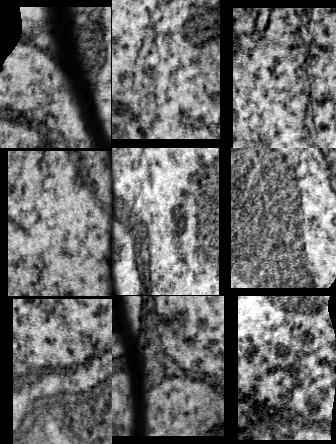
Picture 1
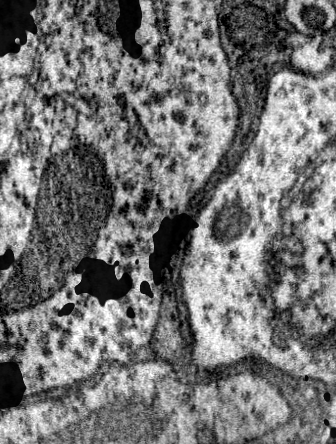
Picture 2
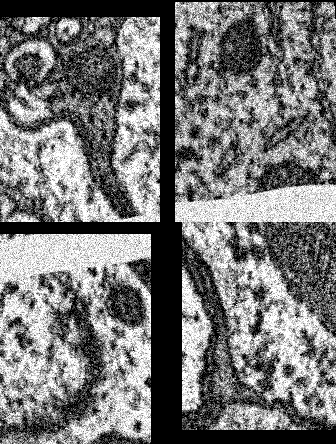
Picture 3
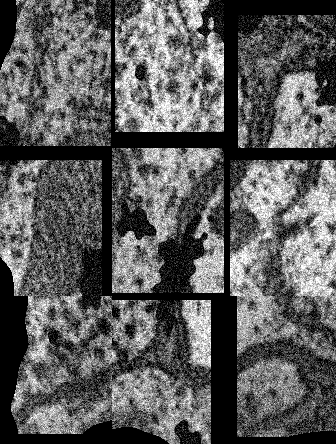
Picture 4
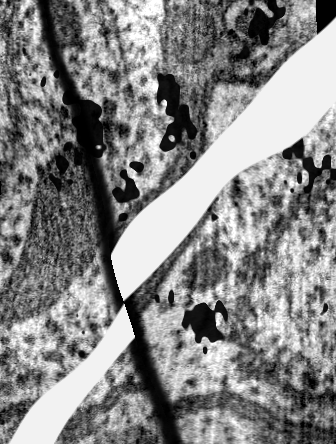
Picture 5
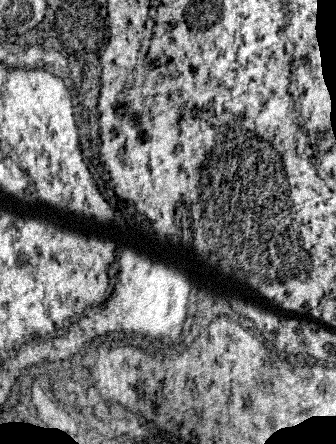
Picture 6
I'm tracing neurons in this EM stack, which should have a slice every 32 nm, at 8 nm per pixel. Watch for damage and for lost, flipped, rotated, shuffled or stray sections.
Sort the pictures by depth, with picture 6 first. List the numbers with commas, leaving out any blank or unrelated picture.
6, 1, 4, 5, 3, 2

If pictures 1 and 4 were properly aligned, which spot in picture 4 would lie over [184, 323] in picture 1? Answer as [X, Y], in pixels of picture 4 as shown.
[131, 311]

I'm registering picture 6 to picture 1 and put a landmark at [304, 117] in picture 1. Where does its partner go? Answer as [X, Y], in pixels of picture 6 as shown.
[288, 81]

